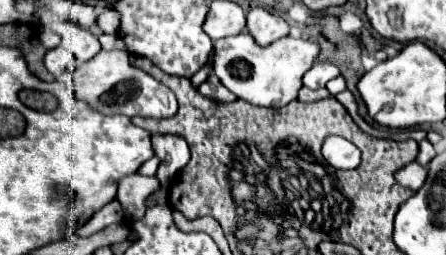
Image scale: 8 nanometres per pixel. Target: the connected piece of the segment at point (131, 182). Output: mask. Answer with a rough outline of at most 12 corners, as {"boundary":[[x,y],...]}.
{"boundary":[[155,176],[121,178],[117,200],[125,218],[143,216],[145,198],[159,188]]}

